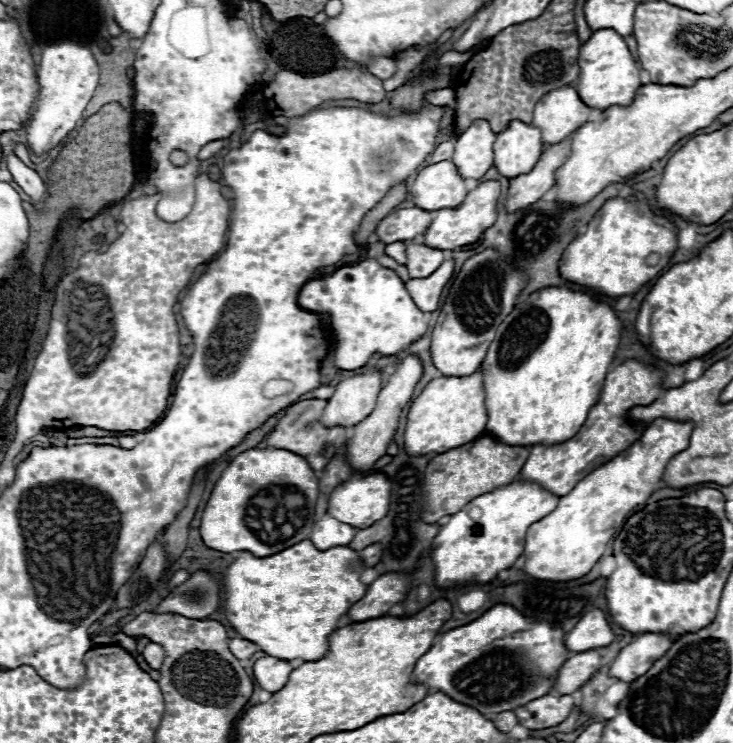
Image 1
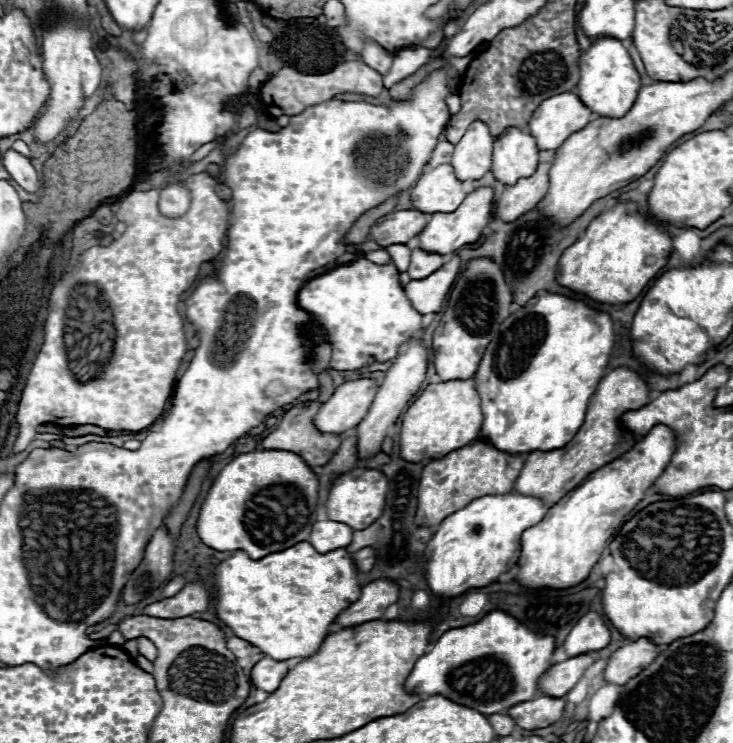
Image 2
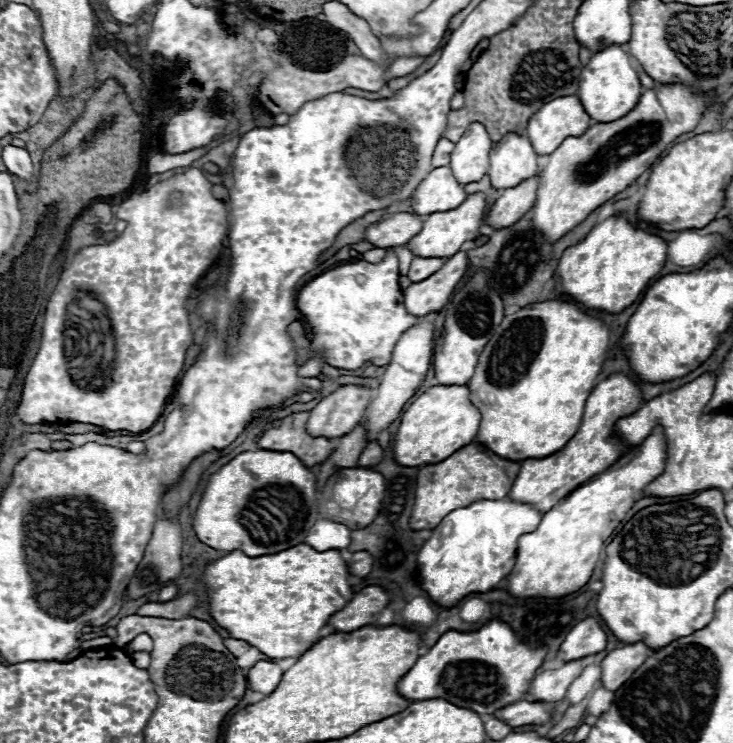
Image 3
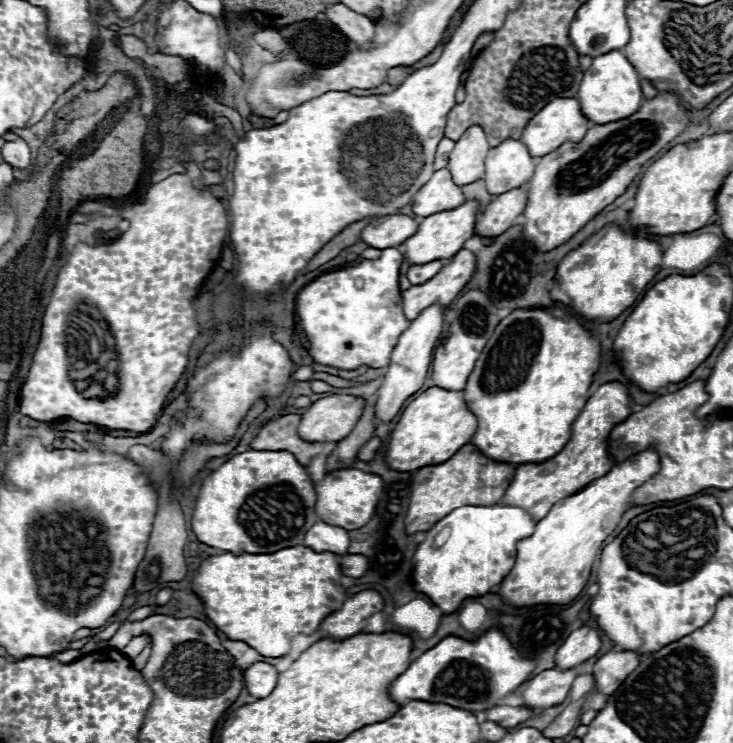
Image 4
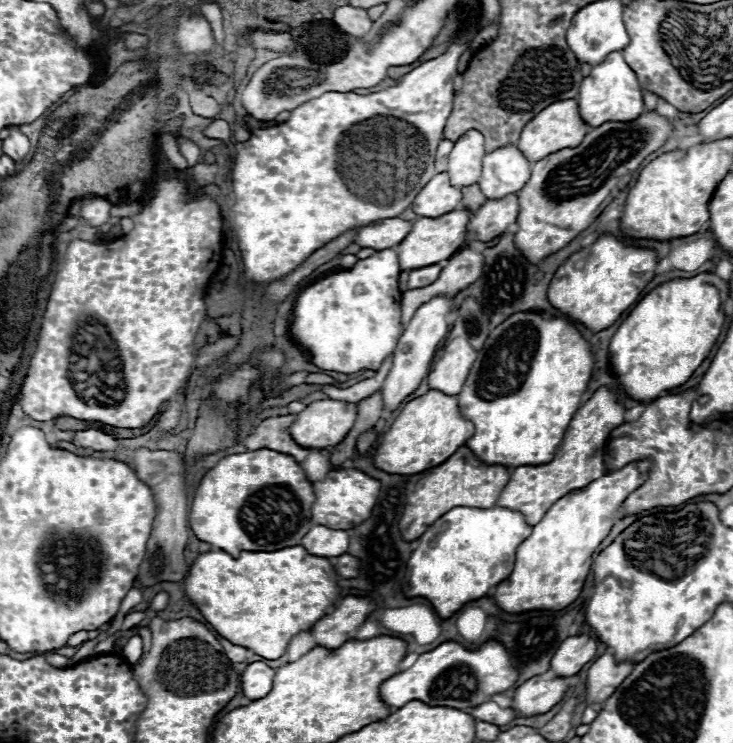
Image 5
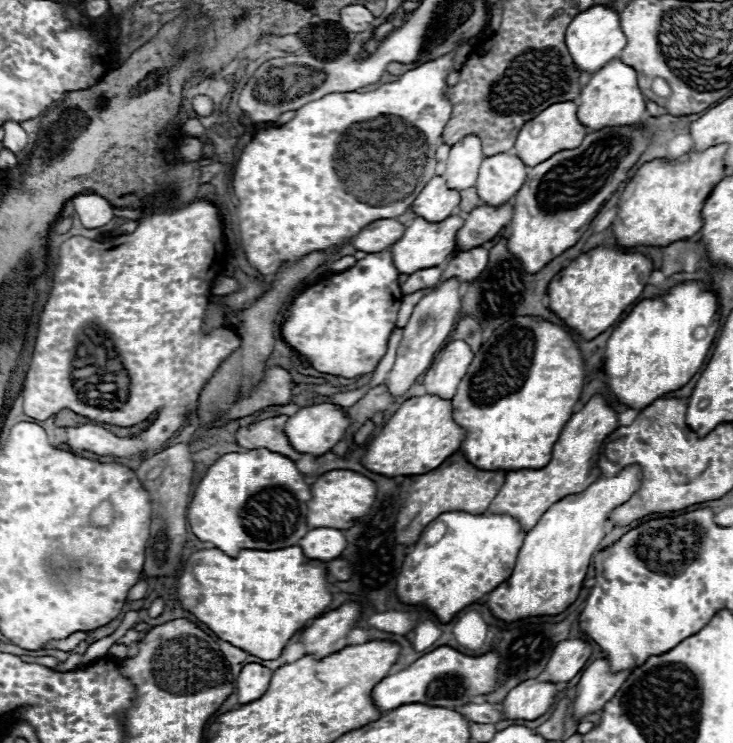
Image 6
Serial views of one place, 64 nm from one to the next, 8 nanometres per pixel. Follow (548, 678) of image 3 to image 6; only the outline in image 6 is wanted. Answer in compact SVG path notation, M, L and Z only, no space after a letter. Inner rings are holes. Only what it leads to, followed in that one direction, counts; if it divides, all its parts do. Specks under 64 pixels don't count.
M536 680L518 684L500 704L504 720L536 720L554 702L556 688L556 684Z

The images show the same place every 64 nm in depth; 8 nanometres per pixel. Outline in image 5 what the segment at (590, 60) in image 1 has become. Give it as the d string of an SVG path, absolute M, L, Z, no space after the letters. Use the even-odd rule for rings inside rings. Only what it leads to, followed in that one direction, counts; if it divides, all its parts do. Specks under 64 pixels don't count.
M612 52L604 62L592 68L590 76L582 80L578 94L580 116L588 126L600 126L602 122L632 122L642 114L642 88L638 86L634 70L624 62L620 52Z

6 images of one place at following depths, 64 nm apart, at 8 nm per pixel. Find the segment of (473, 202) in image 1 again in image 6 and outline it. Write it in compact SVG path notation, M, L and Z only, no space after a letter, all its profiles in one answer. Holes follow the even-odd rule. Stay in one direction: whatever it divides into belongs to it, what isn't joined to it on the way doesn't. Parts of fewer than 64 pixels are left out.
M448 216L442 222L426 222L422 218L416 218L410 222L410 226L404 230L402 238L398 242L394 242L390 246L392 258L394 258L394 266L398 268L400 274L414 274L414 270L424 270L426 266L438 266L440 262L444 262L452 252L454 252L454 244L456 244L456 232L462 228L462 218L460 216Z

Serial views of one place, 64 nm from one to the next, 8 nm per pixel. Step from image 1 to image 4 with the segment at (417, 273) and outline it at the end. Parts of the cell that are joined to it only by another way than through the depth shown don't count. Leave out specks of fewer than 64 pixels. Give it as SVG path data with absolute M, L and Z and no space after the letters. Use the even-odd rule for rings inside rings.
M442 260L436 262L428 262L428 264L420 264L420 266L410 266L408 268L408 280L412 286L418 286L422 282L428 282L430 278L434 278L434 274L438 274L438 270L444 266Z

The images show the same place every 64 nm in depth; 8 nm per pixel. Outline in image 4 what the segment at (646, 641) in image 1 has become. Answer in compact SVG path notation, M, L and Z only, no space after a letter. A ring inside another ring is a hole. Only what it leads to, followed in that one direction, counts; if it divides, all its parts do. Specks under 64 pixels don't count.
M608 652L598 658L592 668L596 692L610 696L626 680L626 676L636 670L640 660L642 656L638 656L636 652Z

